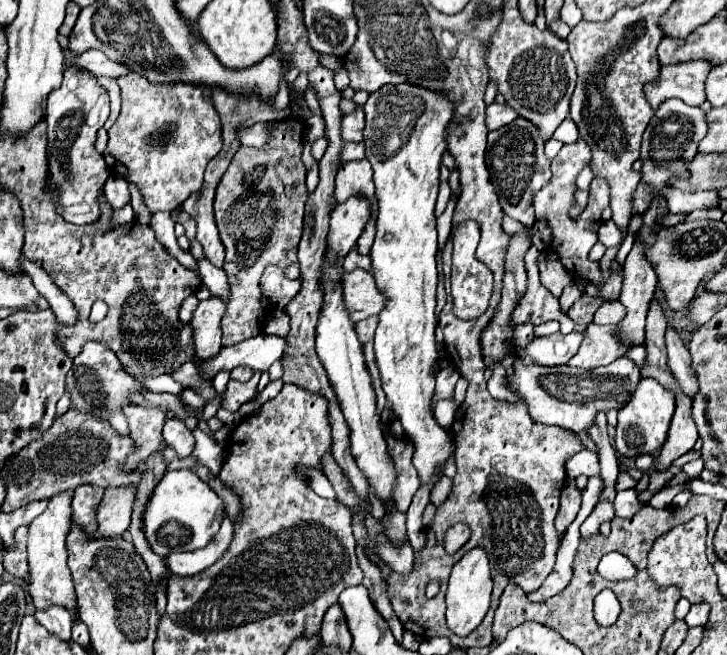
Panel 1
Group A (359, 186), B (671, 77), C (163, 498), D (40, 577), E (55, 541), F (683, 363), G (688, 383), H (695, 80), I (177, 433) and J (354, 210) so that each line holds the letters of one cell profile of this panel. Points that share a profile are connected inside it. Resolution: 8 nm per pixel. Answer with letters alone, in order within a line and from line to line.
A
B H
C
D E
F G
I
J

